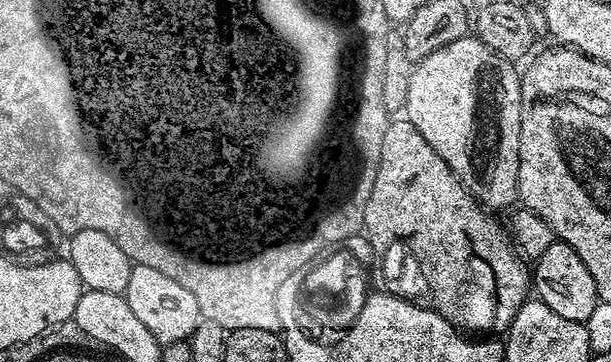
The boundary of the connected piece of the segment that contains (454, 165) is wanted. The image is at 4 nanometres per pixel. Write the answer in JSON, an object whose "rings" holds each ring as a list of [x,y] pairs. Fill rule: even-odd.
{"rings":[[[466,35],[455,39],[455,43],[447,43],[447,47],[439,47],[439,51],[431,51],[431,55],[427,55],[421,61],[416,62],[411,75],[411,87],[407,87],[404,116],[415,127],[415,131],[419,131],[419,135],[423,135],[423,139],[427,139],[427,143],[431,143],[431,147],[435,147],[437,154],[447,163],[447,167],[451,167],[451,171],[460,179],[466,191],[490,211],[501,211],[497,209],[505,209],[512,201],[518,200],[519,139],[521,138],[523,107],[521,106],[521,73],[517,68],[518,66],[514,62],[501,57],[495,51],[491,51],[491,47],[484,45],[477,36]]]}

